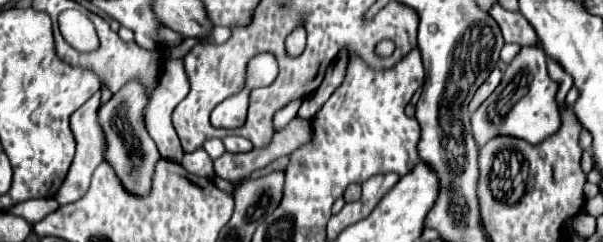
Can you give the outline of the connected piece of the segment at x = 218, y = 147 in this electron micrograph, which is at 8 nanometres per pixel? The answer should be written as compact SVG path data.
M210 139L203 144L203 148L209 152L212 160L219 158L223 153L226 152L226 149L222 143L221 139Z

